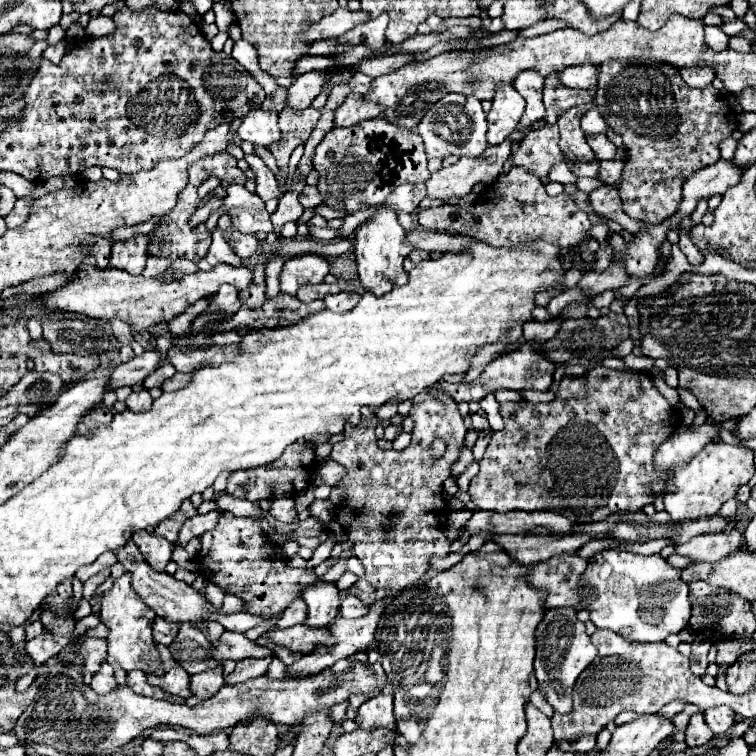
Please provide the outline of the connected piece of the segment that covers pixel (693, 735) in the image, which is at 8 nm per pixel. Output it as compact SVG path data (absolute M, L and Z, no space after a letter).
M694 714L690 718L690 724L686 728L686 744L688 746L702 746L708 744L714 738L712 730L706 726L702 714Z

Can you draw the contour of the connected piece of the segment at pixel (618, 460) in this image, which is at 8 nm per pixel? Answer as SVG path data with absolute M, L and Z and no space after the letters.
M596 366L584 376L564 378L556 398L548 404L506 402L500 412L506 426L492 434L480 460L480 472L468 488L474 508L494 512L552 510L572 522L588 524L618 512L638 512L654 502L650 488L658 480L658 474L654 474L654 452L674 432L674 410L654 388L648 374Z

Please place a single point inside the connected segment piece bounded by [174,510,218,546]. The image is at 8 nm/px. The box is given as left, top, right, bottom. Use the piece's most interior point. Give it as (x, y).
(193, 527)

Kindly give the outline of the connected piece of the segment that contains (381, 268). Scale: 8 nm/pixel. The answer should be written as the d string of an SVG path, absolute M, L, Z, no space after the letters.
M376 206L376 214L356 230L354 238L356 238L354 248L358 262L358 278L364 292L372 292L374 296L384 296L394 286L402 286L408 282L408 274L404 272L402 262L408 258L408 254L414 248L406 244L406 230L398 224L394 210Z

